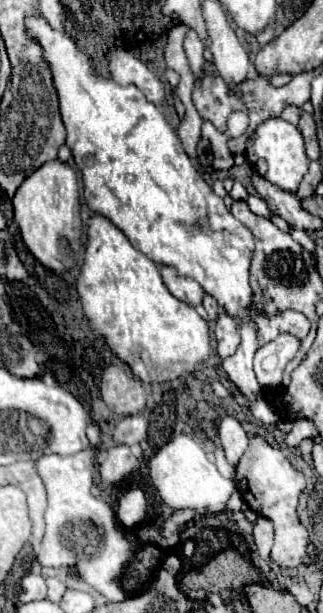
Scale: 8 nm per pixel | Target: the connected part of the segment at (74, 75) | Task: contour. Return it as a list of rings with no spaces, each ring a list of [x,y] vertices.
[[[27,16],[25,20],[27,36],[43,48],[43,60],[51,66],[53,84],[59,96],[59,110],[63,124],[67,128],[65,144],[71,148],[73,160],[81,170],[83,178],[83,196],[87,206],[109,218],[129,242],[149,256],[157,264],[165,264],[177,270],[179,276],[189,276],[197,280],[207,294],[211,294],[223,310],[237,318],[253,318],[257,322],[257,340],[259,346],[271,342],[281,332],[295,334],[305,338],[307,318],[295,310],[285,310],[279,316],[261,316],[253,310],[251,286],[249,286],[249,264],[253,256],[253,234],[225,208],[223,198],[213,194],[211,186],[193,166],[193,160],[185,154],[179,136],[165,120],[165,116],[151,104],[143,92],[135,86],[119,86],[111,78],[103,78],[95,72],[93,60],[83,52],[71,36],[65,36],[63,30],[55,30],[43,16]]]

